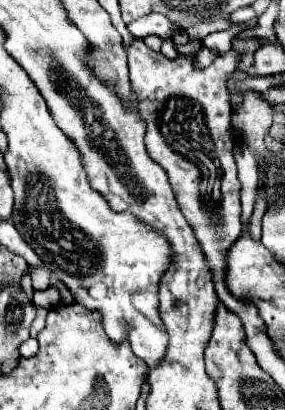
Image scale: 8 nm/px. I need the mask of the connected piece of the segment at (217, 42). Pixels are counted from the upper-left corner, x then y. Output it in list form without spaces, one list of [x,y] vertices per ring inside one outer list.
[[[253,18],[242,23],[234,23],[229,29],[225,31],[217,31],[217,33],[211,33],[207,35],[205,39],[201,39],[201,45],[211,49],[211,51],[217,51],[217,53],[227,53],[231,49],[231,39],[238,35],[240,31],[250,29],[258,24],[258,18]]]

